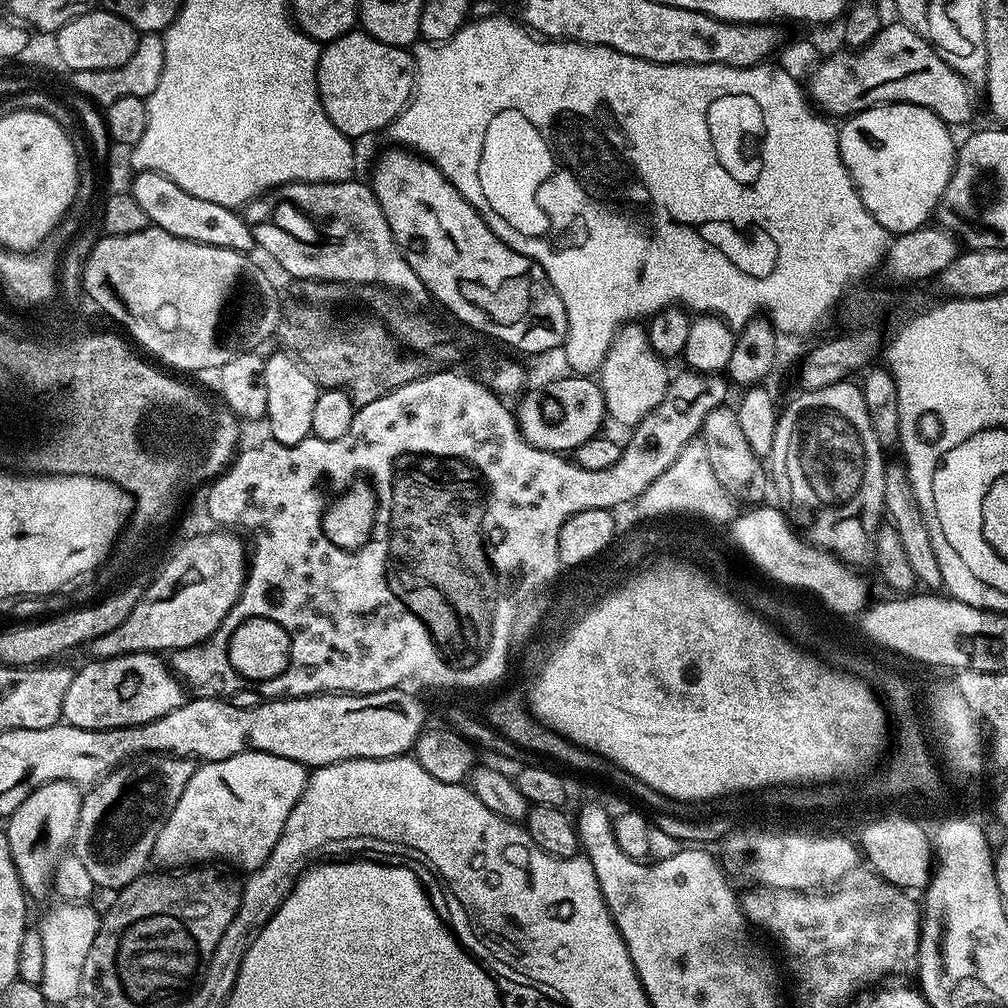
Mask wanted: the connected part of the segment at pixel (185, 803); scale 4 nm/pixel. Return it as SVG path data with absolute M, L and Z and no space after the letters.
M249 750L225 760L201 763L193 771L190 782L186 782L186 790L182 790L182 798L178 798L172 813L164 818L164 825L160 827L160 833L154 842L152 860L160 863L157 865L164 870L204 866L209 862L220 862L216 860L225 860L228 864L245 868L245 873L254 872L272 858L274 846L308 785L309 775L309 769L305 765L269 752Z

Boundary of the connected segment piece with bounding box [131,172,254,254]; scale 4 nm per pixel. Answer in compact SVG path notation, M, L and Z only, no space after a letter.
M136 172L132 178L131 194L134 202L146 210L149 225L166 230L183 240L193 240L199 244L222 246L235 252L251 253L254 248L252 227L247 219L240 217L239 211L222 206L218 202L206 202L206 198L194 198L182 186L157 172Z

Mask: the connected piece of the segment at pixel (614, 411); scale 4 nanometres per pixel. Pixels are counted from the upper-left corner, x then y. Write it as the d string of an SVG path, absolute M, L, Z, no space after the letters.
M628 322L617 331L604 355L604 365L598 373L598 383L604 392L607 415L620 424L635 426L662 403L670 383L669 365L652 348L647 331L636 322Z

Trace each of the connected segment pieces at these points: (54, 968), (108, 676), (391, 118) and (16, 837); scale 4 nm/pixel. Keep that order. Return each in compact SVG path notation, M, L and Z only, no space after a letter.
M56 902L56 905L49 910L44 916L44 921L38 924L42 934L42 967L46 969L46 974L42 974L42 983L40 989L42 994L47 998L49 1005L68 1004L77 999L80 995L82 986L82 968L85 965L86 954L90 951L90 946L94 946L94 938L100 929L101 917L96 916L92 906L77 906L72 902Z
M127 652L105 660L92 658L89 661L81 672L73 675L70 690L66 690L63 719L67 723L79 728L131 728L133 724L154 722L186 703L185 685L173 675L163 659L153 658L146 652Z
M367 34L356 35L325 43L316 75L322 106L344 138L385 131L403 114L416 90L416 61L411 51L391 48Z
M55 780L33 789L18 810L7 817L4 831L19 880L29 896L51 891L55 870L75 841L78 817L84 811L83 789L68 780Z

